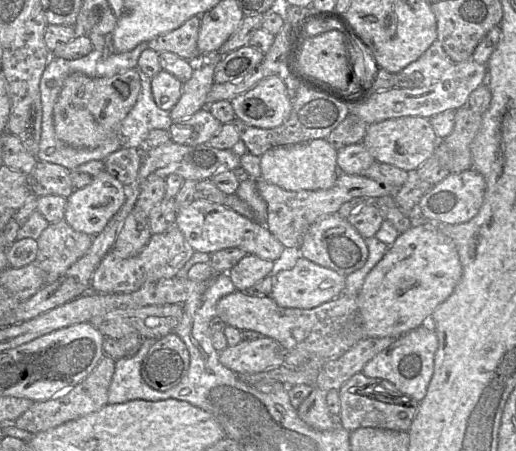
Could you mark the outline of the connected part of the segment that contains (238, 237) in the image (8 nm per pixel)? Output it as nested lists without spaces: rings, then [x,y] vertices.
[[[195,199],[188,206],[180,208],[176,213],[175,226],[197,252],[212,254],[226,248],[240,248],[248,255],[256,255],[274,262],[284,249],[265,225],[248,219],[224,205],[204,199]]]

